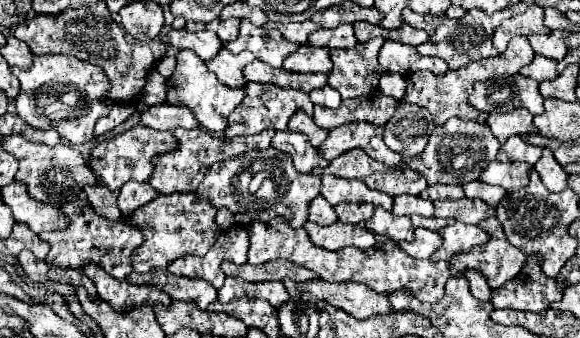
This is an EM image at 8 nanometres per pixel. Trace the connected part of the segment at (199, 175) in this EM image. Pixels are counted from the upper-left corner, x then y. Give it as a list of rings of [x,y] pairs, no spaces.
[[[177,128],[175,132],[177,138],[177,148],[169,150],[165,154],[159,154],[153,158],[153,172],[149,176],[149,184],[159,190],[161,194],[171,194],[171,192],[195,192],[197,186],[201,184],[201,180],[205,178],[207,170],[221,160],[231,160],[235,156],[245,154],[247,150],[265,150],[271,146],[271,140],[275,136],[273,130],[267,132],[259,132],[255,136],[247,136],[247,138],[221,138],[221,136],[213,136],[211,132],[207,132],[205,128],[197,128],[197,130],[185,130],[185,128]]]

